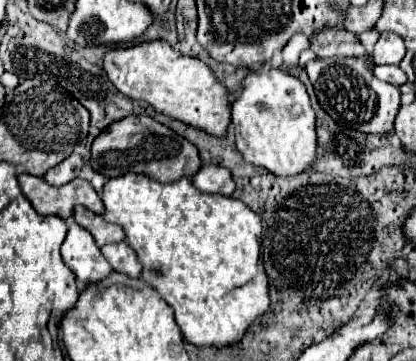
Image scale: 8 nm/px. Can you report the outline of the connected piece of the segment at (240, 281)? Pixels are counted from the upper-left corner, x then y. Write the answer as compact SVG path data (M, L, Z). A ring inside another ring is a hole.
M126 173L126 175L120 175L116 179L108 179L106 185L102 187L102 201L106 207L104 219L110 223L118 223L126 231L128 245L138 253L138 257L142 261L142 279L146 283L154 285L156 291L160 289L160 297L172 307L176 323L190 343L194 343L194 345L228 345L230 341L238 341L238 337L242 335L242 331L246 331L250 321L254 321L258 315L262 315L268 309L268 305L270 305L268 281L266 281L266 273L260 265L260 243L256 237L256 235L260 235L262 225L260 225L260 217L246 203L242 203L234 197L200 193L188 177L182 177L180 181L174 181L174 183L158 183L158 181L150 179L148 175L140 175L140 173Z

